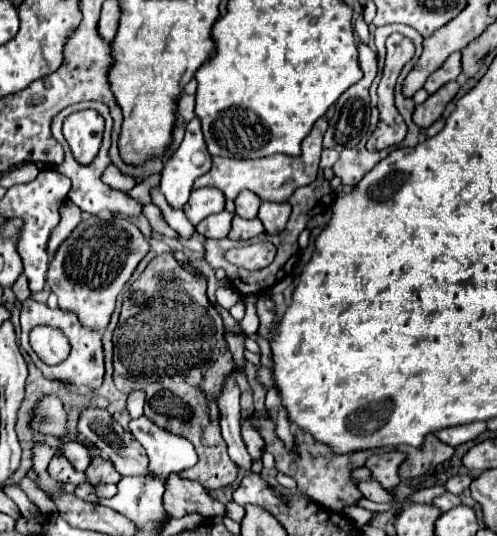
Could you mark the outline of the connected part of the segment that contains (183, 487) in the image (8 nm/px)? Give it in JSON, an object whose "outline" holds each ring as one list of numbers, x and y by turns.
{"outline":[[172,475,166,483,166,493,164,493,164,507,170,515,174,517,184,517,190,513,200,513,206,519,212,517,222,517,226,515,224,503,214,499,200,483,180,479,178,475]]}

